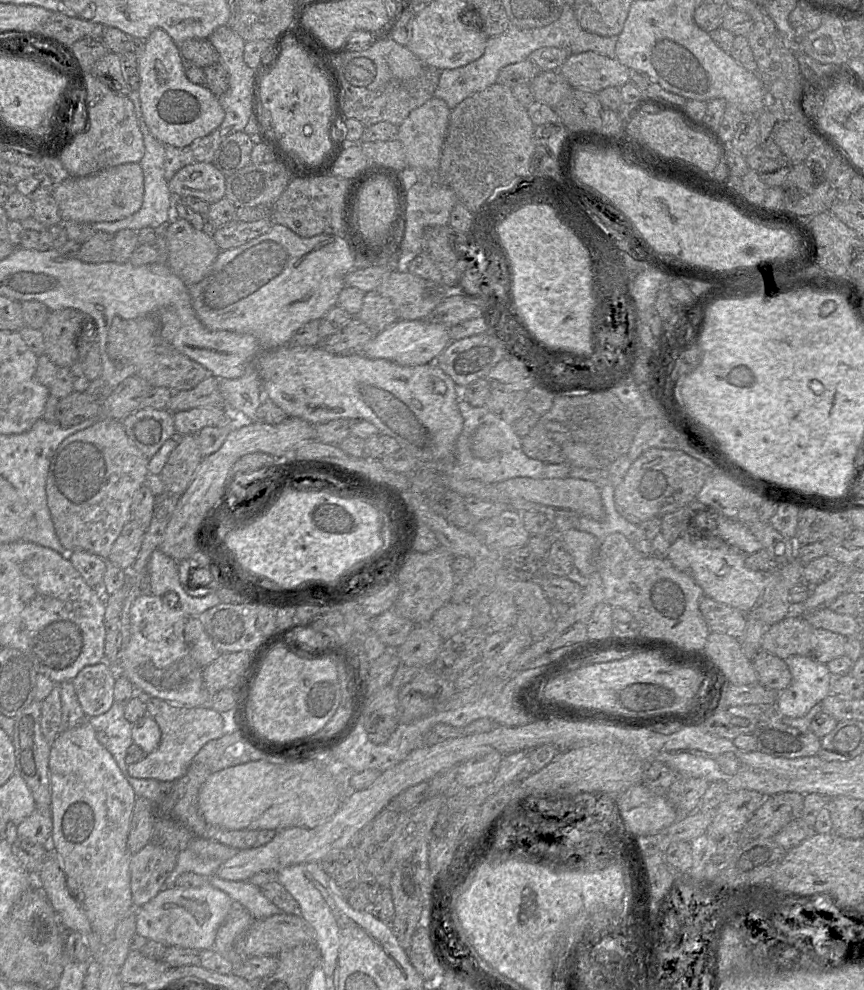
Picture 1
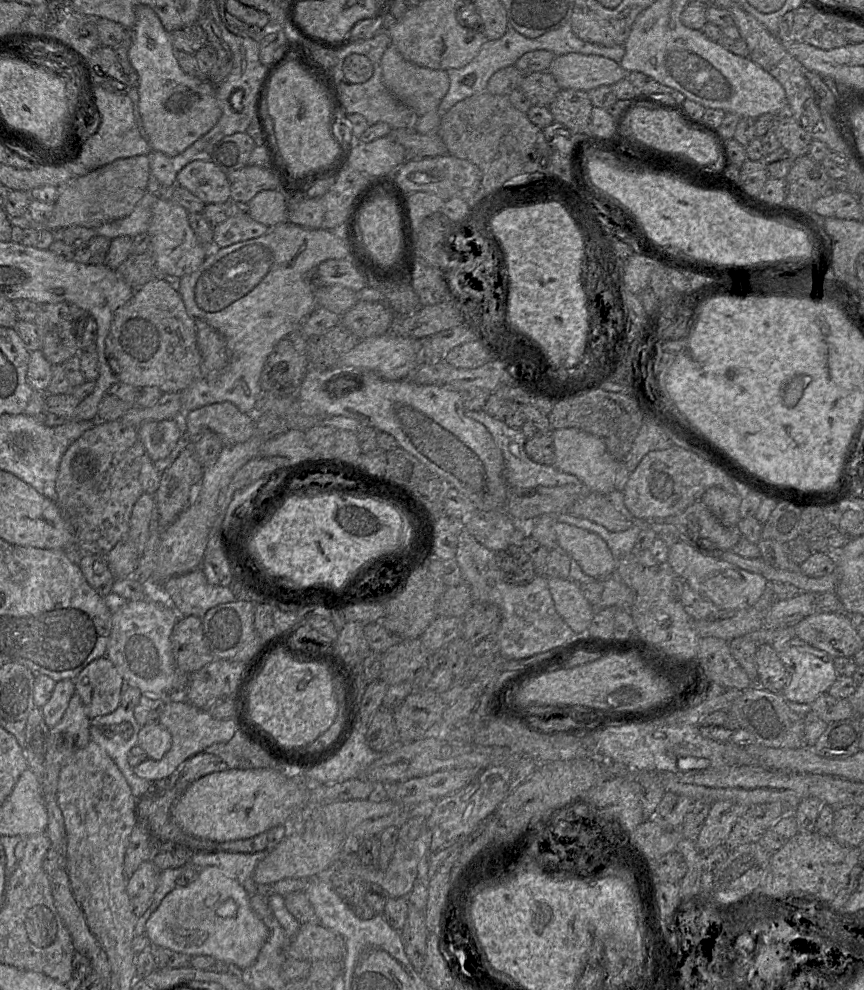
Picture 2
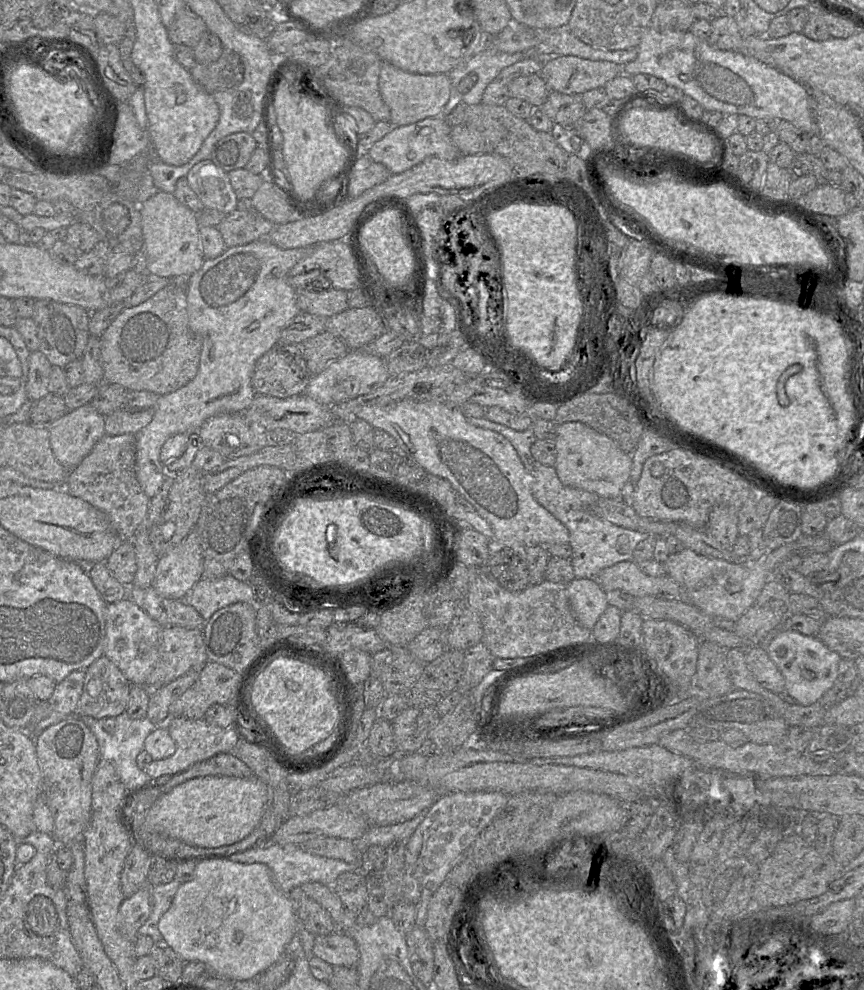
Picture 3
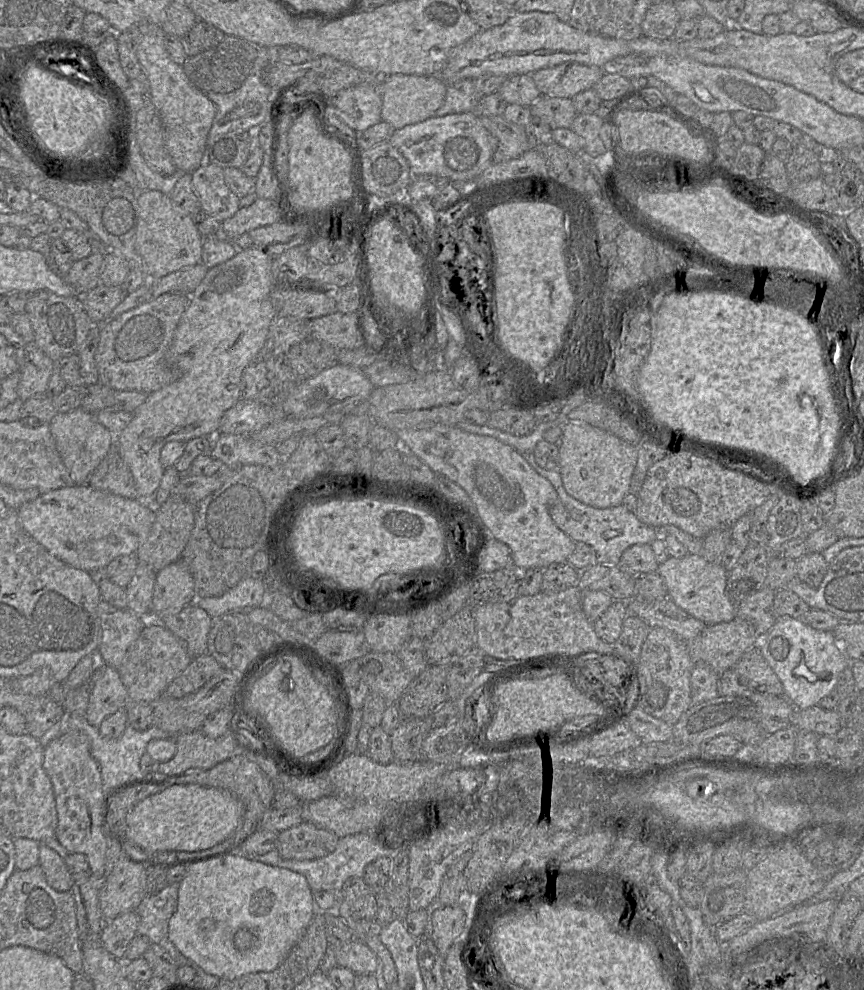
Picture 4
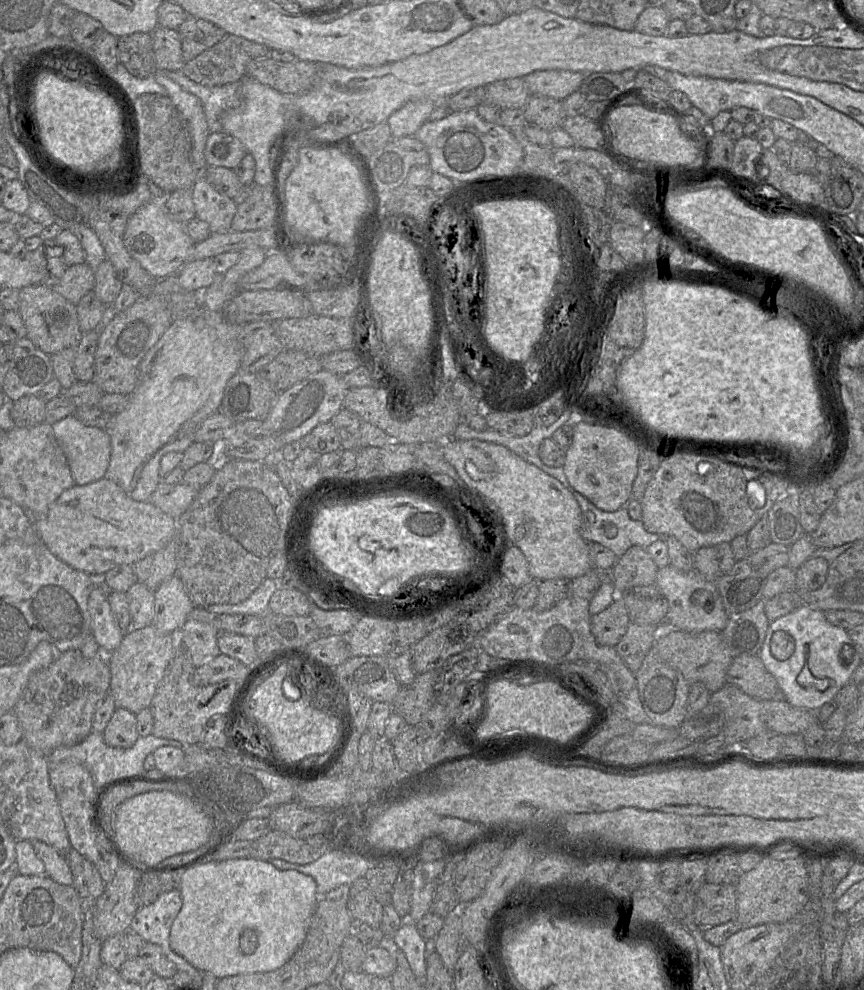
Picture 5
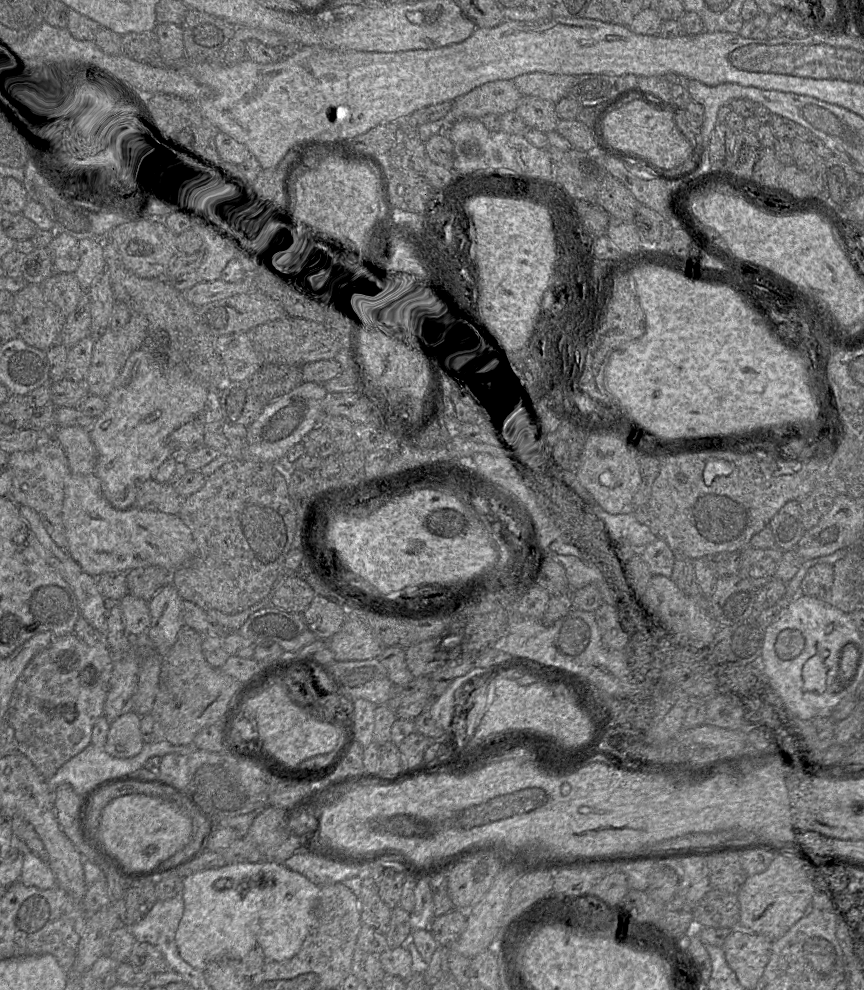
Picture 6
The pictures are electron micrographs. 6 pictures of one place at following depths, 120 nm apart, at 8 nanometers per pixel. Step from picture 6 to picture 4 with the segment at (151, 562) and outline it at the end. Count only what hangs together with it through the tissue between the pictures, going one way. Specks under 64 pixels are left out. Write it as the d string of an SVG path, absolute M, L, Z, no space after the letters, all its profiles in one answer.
M85 484L40 494L17 513L24 531L49 554L71 567L91 572L105 570L119 556L136 553L149 536L156 508Z

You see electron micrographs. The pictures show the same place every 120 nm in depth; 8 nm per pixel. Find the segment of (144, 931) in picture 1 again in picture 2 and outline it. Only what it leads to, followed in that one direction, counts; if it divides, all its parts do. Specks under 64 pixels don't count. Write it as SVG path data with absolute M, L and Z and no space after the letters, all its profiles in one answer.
M208 866L198 871L195 881L185 887L176 886L164 897L147 920L145 935L150 939L152 947L168 948L191 957L212 956L227 965L234 965L243 970L256 961L269 936L269 930L251 908L250 898L244 887L226 871Z

